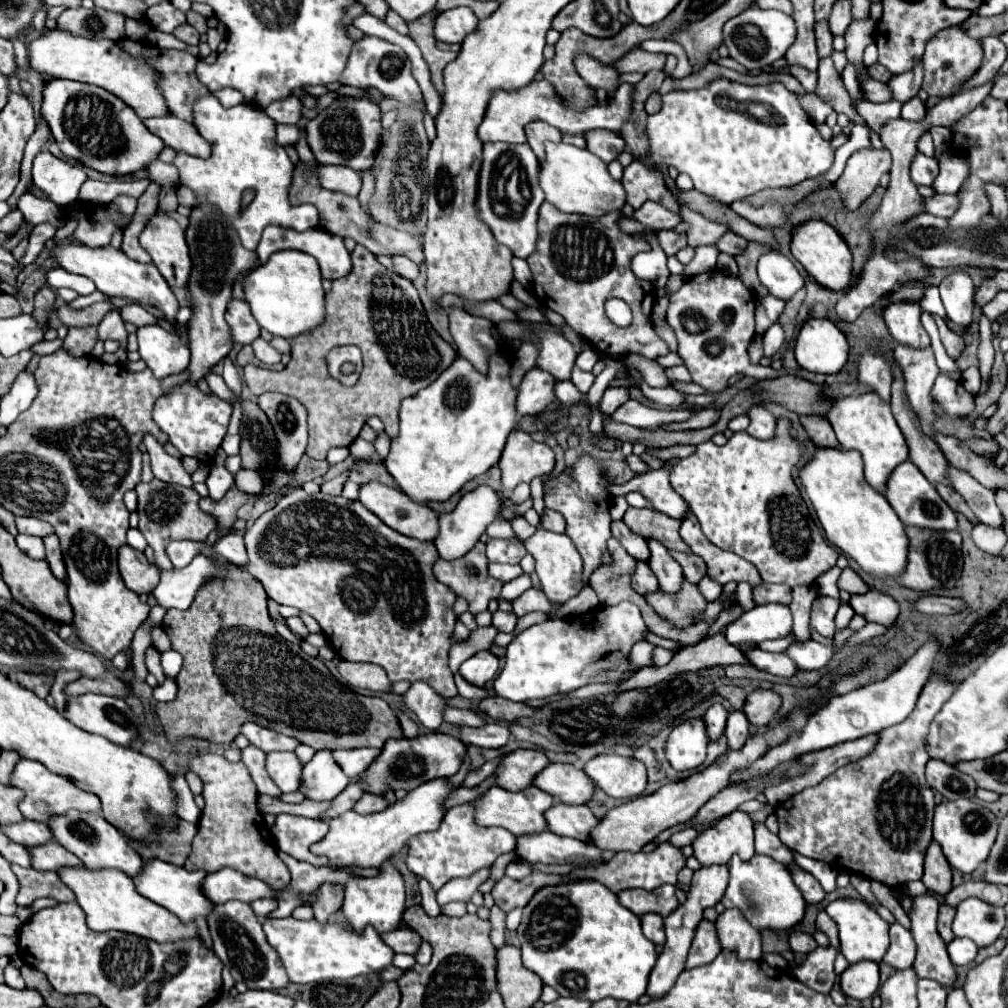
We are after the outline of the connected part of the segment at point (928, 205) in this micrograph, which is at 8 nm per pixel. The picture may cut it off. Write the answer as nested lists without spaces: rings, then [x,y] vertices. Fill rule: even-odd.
[[[955,195],[923,197],[923,205],[925,205],[925,213],[937,215],[937,217],[949,217],[957,207],[957,197]]]

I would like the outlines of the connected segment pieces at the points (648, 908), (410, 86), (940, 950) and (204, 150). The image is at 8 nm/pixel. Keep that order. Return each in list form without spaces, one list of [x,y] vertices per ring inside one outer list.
[[[661,885],[653,893],[645,889],[625,889],[619,893],[619,903],[639,917],[645,913],[659,913],[661,917],[667,917],[673,909],[677,909],[679,899],[675,895],[675,885]]]
[[[363,37],[361,41],[357,41],[353,45],[347,67],[341,75],[341,83],[351,85],[351,87],[361,87],[361,89],[375,87],[383,95],[391,95],[405,105],[423,103],[423,95],[421,95],[421,89],[419,89],[415,77],[411,75],[411,63],[409,63],[407,55],[403,53],[401,47],[397,47],[385,39],[379,39],[379,37]]]
[[[923,893],[913,897],[913,905],[909,909],[909,919],[911,919],[911,933],[915,937],[917,943],[917,957],[915,957],[915,971],[917,975],[923,979],[935,979],[941,985],[945,985],[947,989],[951,989],[953,981],[955,981],[955,967],[947,955],[947,943],[941,939],[941,935],[937,933],[937,909],[939,909],[939,901],[933,893]]]
[[[173,115],[145,119],[143,123],[151,133],[161,137],[165,145],[173,147],[175,151],[183,151],[187,155],[201,157],[201,159],[211,157],[211,145],[197,133],[197,129],[191,123],[181,121]]]

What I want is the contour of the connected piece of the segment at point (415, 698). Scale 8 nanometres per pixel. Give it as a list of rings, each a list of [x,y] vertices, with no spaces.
[[[415,681],[403,697],[405,705],[427,729],[437,729],[443,723],[443,711],[447,707],[447,701],[429,683]]]

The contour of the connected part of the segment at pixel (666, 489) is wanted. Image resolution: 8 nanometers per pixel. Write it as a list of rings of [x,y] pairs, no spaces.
[[[665,469],[637,475],[622,485],[612,484],[607,490],[614,498],[631,491],[643,493],[643,497],[653,503],[657,511],[663,511],[665,515],[675,519],[683,519],[687,513],[687,503],[669,485],[669,471]]]

